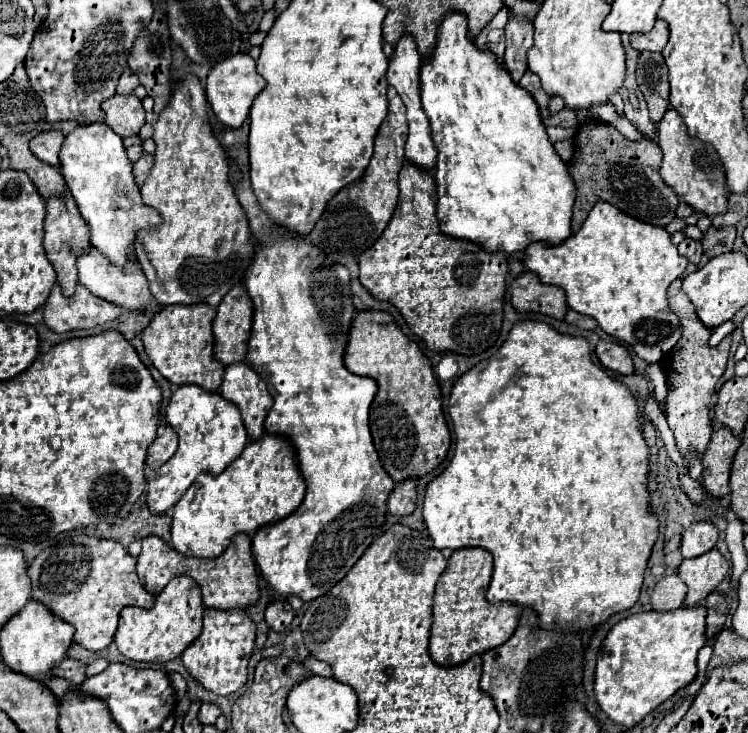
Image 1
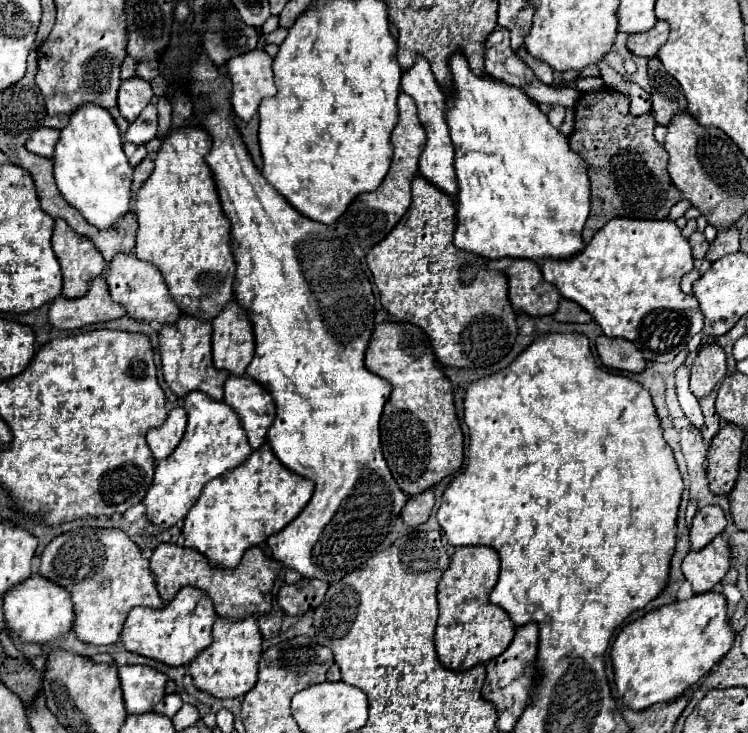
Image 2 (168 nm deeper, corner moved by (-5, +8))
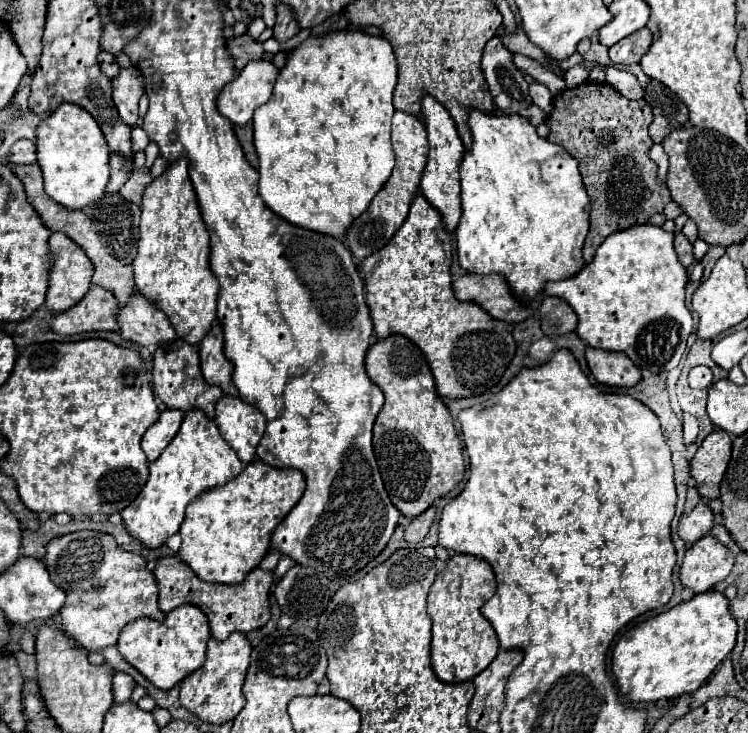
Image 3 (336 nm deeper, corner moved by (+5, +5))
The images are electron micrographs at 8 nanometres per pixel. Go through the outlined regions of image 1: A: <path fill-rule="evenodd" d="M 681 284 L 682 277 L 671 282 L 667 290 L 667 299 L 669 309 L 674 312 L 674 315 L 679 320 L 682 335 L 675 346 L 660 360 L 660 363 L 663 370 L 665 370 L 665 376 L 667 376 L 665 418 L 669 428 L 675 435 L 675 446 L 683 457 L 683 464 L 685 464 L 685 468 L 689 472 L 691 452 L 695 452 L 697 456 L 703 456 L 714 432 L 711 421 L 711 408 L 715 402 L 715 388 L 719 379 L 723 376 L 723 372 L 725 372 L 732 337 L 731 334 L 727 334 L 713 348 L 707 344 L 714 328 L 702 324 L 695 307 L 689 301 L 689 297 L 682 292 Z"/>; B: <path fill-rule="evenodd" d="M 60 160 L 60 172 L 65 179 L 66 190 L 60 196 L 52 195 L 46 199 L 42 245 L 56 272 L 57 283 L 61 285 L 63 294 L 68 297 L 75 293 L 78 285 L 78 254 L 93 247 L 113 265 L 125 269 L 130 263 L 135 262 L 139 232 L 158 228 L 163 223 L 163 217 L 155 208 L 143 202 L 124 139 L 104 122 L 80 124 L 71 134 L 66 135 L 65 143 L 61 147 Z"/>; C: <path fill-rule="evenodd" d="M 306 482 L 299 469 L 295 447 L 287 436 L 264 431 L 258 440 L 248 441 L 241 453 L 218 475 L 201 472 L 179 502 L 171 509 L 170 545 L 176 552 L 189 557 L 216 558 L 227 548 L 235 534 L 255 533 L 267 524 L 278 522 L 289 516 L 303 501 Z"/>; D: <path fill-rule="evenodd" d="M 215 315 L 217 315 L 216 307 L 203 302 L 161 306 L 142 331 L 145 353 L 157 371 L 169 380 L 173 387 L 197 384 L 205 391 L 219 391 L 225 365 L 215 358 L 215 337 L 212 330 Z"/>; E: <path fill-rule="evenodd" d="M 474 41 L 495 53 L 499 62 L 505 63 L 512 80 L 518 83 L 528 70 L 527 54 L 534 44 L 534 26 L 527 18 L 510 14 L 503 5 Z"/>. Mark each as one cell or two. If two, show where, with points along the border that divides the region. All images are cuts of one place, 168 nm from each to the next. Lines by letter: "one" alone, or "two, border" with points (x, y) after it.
A: one
B: two, border (66, 189), (71, 194), (79, 215), (89, 228), (89, 243), (92, 246)
C: one
D: one
E: two, border (510, 14), (504, 27), (503, 61)

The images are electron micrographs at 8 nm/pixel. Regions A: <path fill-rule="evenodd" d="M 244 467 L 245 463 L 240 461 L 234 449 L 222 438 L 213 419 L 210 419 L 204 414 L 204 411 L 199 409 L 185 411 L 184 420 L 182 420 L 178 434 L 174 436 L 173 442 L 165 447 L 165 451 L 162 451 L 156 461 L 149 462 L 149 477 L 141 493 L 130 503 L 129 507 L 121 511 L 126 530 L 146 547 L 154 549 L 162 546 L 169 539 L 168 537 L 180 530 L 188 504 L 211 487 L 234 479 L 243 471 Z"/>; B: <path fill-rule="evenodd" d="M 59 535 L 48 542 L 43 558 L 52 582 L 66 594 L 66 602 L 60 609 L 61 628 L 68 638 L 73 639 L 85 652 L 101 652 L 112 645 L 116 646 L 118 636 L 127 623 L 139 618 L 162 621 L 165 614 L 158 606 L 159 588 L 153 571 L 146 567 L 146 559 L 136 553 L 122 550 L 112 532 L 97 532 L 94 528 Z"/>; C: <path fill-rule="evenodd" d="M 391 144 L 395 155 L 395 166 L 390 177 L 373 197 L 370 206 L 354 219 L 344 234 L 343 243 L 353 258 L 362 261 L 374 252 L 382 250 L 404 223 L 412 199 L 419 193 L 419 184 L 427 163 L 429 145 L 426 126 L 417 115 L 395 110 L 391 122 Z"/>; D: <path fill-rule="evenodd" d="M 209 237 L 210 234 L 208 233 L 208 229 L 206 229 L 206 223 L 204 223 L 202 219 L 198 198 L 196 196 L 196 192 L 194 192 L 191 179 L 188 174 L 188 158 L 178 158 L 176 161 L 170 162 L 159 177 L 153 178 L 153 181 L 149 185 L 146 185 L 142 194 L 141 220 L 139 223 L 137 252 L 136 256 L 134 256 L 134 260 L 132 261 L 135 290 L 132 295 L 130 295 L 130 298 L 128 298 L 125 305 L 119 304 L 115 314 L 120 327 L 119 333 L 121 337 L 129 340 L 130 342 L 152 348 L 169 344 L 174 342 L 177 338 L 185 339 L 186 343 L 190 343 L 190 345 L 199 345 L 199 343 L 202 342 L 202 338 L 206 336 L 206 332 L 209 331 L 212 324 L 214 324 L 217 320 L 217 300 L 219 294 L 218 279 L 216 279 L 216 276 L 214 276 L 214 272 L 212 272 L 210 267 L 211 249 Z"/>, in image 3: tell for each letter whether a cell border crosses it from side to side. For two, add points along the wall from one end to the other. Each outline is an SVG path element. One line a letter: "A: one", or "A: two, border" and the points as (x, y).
A: one
B: one
C: one
D: two, border (135, 288), (137, 287), (167, 316), (177, 337)

